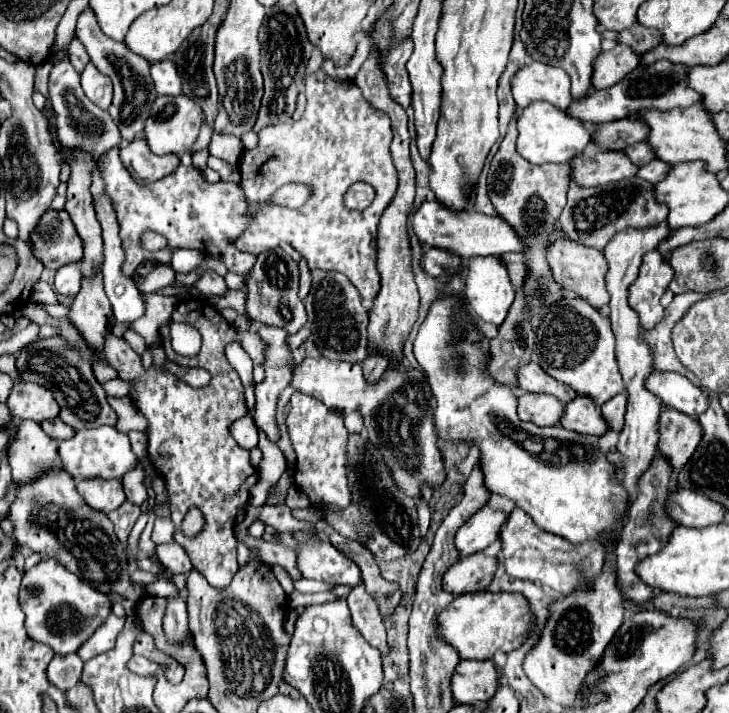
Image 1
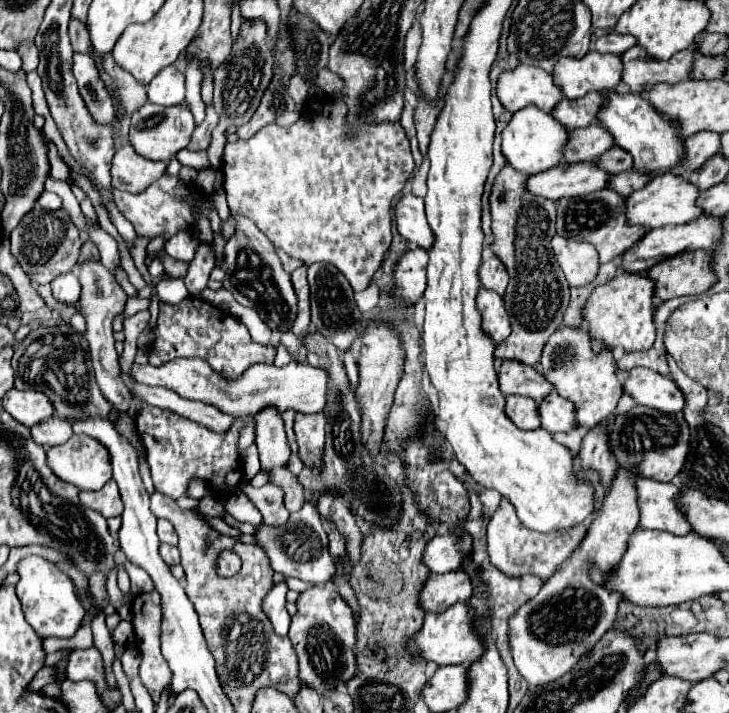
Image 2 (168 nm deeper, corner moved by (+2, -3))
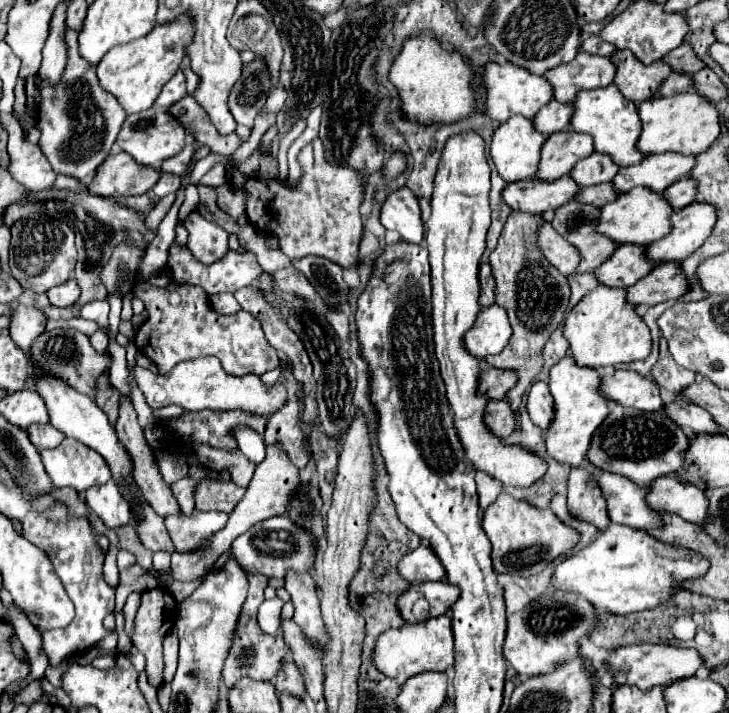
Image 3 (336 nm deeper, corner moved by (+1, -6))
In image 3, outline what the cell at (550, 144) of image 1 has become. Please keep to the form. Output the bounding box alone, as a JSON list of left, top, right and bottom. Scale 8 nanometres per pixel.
[491,116,547,182]

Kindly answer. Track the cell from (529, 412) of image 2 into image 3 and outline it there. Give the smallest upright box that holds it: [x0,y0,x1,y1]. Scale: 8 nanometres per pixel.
[487,400,519,438]

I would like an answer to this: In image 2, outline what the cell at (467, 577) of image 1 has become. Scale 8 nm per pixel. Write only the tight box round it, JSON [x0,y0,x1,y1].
[418,569,472,613]

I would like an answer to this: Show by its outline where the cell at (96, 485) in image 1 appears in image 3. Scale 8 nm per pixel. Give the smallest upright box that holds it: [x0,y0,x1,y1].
[85,480,131,528]

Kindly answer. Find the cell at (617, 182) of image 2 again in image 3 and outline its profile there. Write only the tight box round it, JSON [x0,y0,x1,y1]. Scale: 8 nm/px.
[577,182,619,206]

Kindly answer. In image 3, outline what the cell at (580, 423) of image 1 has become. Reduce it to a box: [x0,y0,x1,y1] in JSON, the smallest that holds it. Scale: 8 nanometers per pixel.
[527,382,555,432]

